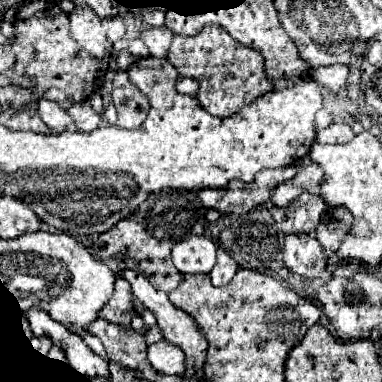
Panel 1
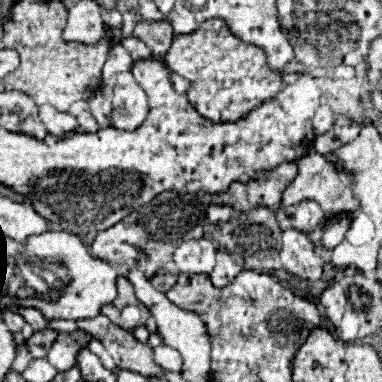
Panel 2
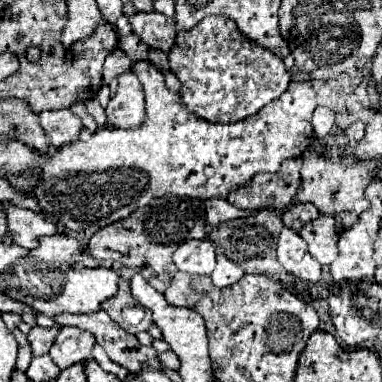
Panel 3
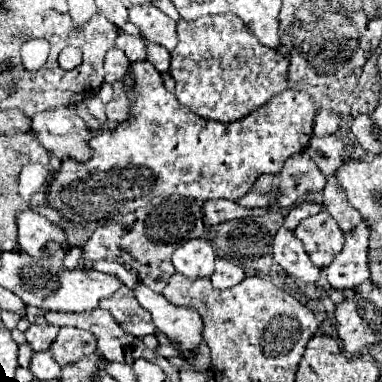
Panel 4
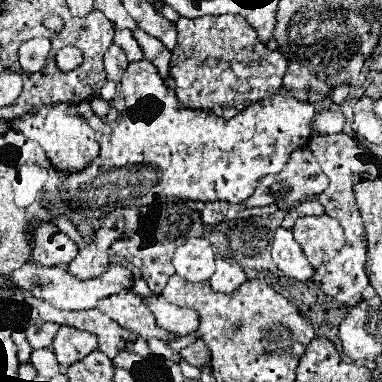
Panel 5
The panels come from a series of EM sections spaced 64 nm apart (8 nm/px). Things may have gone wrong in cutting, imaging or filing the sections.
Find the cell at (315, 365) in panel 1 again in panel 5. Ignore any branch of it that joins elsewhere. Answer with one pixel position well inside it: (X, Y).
(323, 379)

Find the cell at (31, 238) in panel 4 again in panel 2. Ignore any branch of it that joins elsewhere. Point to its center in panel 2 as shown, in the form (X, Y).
(19, 221)

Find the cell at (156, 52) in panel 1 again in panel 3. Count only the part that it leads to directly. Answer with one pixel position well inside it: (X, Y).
(159, 32)

